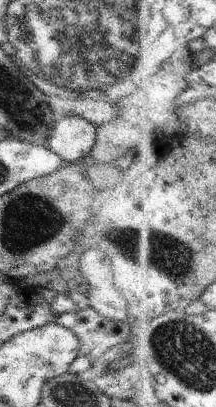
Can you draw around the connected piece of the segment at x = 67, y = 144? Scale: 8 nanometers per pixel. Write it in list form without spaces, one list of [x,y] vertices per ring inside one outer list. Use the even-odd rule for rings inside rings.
[[[61,116],[44,145],[56,153],[63,164],[81,164],[96,144],[98,126],[80,117]]]

